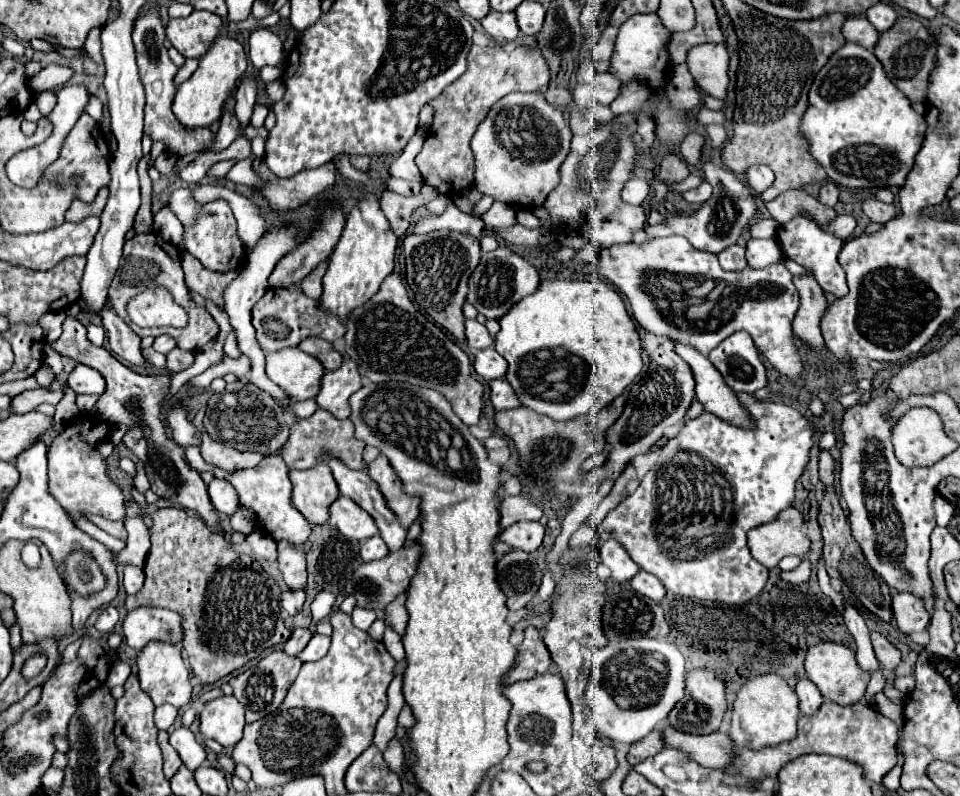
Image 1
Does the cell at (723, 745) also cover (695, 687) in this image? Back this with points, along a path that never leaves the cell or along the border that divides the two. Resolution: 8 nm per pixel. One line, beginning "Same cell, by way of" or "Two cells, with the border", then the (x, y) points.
Two cells, with the border (666, 721), (669, 722), (669, 724), (672, 727), (674, 727), (674, 729), (692, 735), (709, 735), (710, 733), (719, 732), (721, 730)

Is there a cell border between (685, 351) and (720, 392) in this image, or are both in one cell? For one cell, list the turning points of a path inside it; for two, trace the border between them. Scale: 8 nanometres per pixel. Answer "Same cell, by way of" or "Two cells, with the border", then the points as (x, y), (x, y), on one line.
Same cell, by way of (714, 393)

